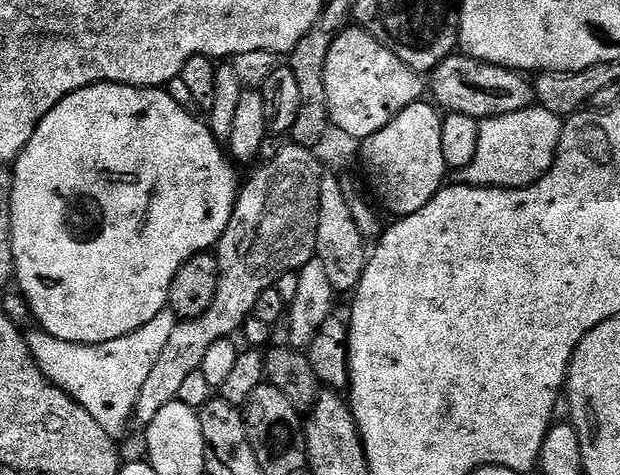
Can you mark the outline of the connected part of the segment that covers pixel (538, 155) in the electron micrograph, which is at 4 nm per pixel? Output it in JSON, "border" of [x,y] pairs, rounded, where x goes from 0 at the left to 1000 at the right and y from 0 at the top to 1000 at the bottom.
{"border":[[[869,219],[842,236],[779,251],[771,278],[771,320],[765,320],[765,337],[758,337],[753,354],[740,360],[740,381],[752,392],[808,392],[813,400],[860,392],[894,345],[908,276],[908,255]]]}

